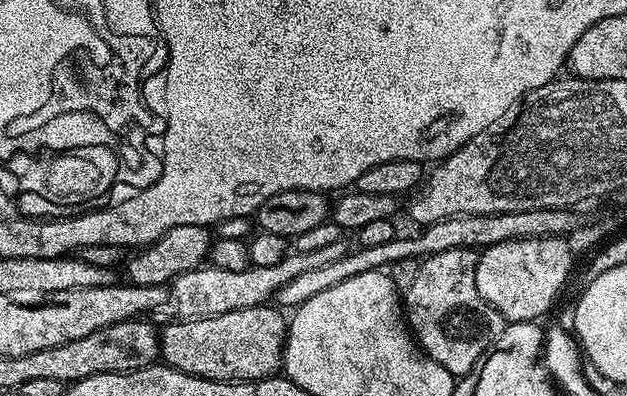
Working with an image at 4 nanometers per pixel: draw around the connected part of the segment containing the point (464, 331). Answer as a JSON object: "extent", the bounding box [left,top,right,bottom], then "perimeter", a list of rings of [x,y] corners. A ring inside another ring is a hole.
{"extent":[404,247,507,377],"perimeter":[[[469,247],[460,249],[448,249],[444,253],[425,256],[417,264],[418,272],[410,283],[410,288],[404,291],[404,314],[409,330],[412,332],[417,344],[448,373],[455,377],[466,375],[478,363],[481,357],[500,337],[500,333],[506,328],[507,320],[502,318],[484,297],[480,297],[480,289],[476,289],[476,265],[478,264],[479,252]]]}

